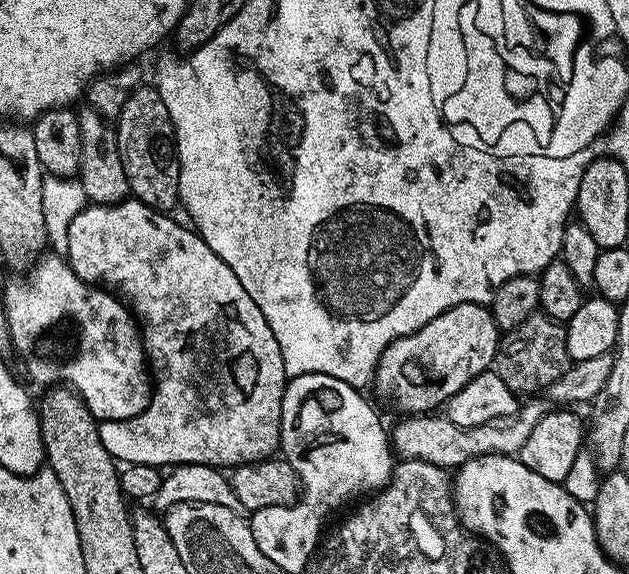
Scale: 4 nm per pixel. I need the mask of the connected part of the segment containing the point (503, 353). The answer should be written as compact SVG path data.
M541 310L534 312L520 326L505 333L498 341L498 353L492 365L492 371L516 394L538 394L548 390L560 374L570 369L572 361L568 354L566 326L561 320L545 316Z

